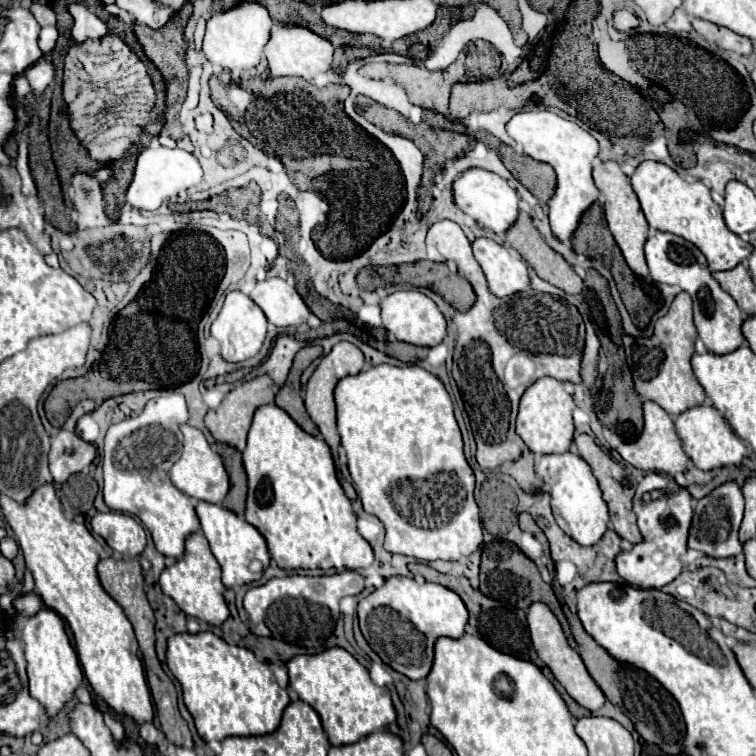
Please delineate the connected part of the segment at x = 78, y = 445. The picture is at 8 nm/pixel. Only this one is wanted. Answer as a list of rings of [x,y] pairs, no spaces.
[[[60,431],[52,439],[52,447],[48,453],[50,473],[56,483],[64,483],[72,473],[80,473],[88,467],[96,457],[96,447],[86,443],[72,431]]]

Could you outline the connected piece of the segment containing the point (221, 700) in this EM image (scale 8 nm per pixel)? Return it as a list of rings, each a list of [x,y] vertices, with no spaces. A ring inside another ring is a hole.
[[[210,631],[174,635],[168,641],[166,663],[182,685],[184,703],[204,741],[270,735],[278,729],[282,713],[290,703],[288,691],[276,683],[268,665],[260,663],[250,649],[228,645]]]

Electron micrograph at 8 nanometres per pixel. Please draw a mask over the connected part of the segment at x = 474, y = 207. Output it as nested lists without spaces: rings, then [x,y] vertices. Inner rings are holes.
[[[468,169],[468,171],[464,171],[454,181],[454,201],[480,227],[492,229],[498,235],[504,235],[518,219],[520,197],[518,197],[516,189],[512,189],[506,179],[502,179],[500,175],[496,175],[492,171],[484,171],[484,169]]]

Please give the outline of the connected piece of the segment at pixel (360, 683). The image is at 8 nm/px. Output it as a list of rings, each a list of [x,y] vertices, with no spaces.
[[[332,647],[318,655],[298,655],[288,661],[290,687],[298,697],[308,703],[322,721],[322,727],[328,735],[328,741],[338,745],[350,745],[358,739],[386,729],[396,721],[396,709],[390,699],[390,691],[378,687],[366,667],[362,667],[348,651]]]

